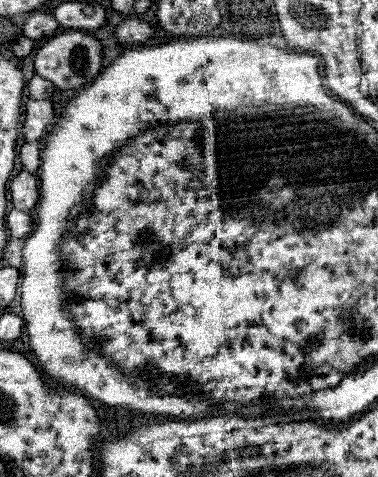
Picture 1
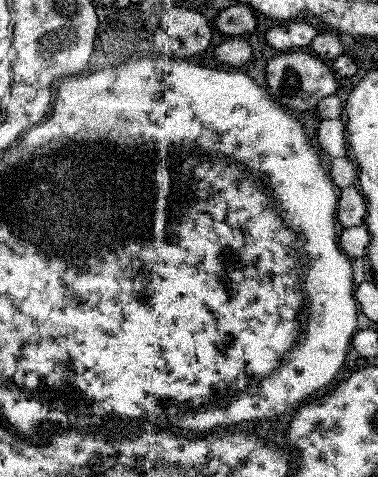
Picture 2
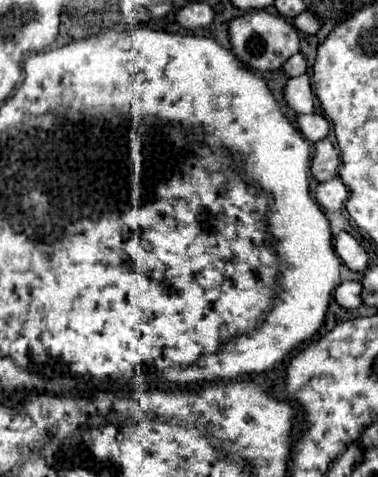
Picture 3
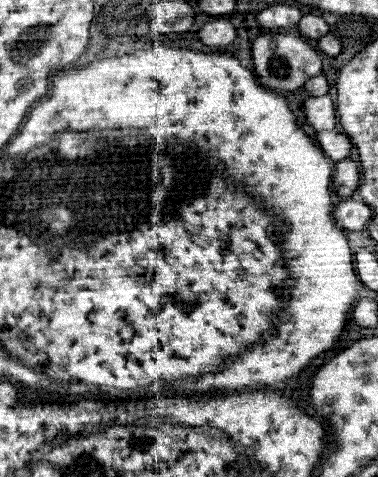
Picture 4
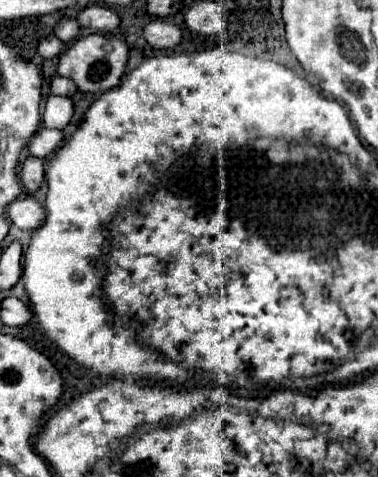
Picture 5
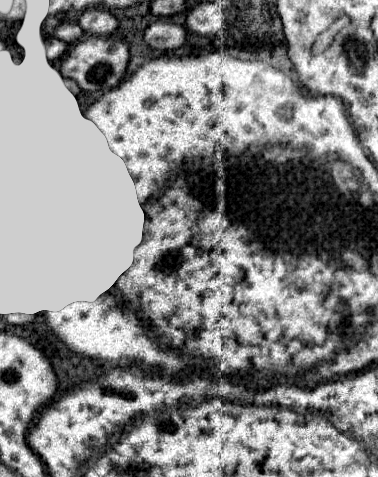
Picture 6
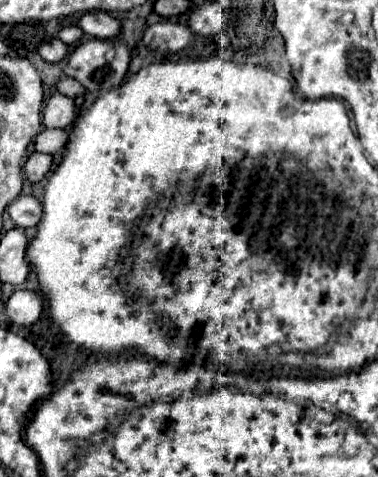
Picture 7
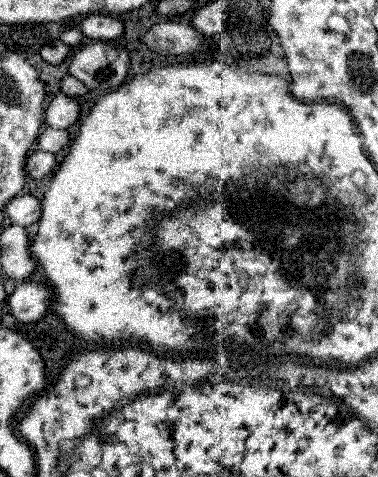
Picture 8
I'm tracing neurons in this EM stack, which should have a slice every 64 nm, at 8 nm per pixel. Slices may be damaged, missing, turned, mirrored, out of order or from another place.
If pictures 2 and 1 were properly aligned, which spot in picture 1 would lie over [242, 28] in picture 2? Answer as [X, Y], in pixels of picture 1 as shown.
[128, 8]

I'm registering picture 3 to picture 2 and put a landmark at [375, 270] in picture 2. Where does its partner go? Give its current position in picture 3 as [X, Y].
[354, 223]

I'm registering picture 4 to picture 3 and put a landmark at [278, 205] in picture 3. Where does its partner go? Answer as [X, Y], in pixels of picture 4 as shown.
[299, 224]

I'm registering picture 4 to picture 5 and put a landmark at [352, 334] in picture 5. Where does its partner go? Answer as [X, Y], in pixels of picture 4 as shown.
[25, 334]

